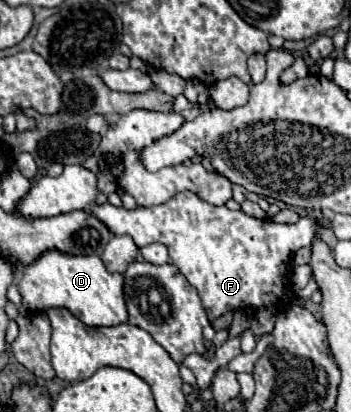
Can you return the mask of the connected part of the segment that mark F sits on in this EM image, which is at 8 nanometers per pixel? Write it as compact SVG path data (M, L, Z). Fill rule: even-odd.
M191 191L177 193L157 207L115 207L111 203L91 203L91 215L101 219L113 235L129 235L137 247L161 243L169 249L173 263L185 279L197 289L209 321L235 309L283 307L291 303L291 295L283 295L289 287L289 261L301 247L311 247L321 227L331 229L327 217L303 215L297 225L277 225L267 219L255 219L243 211L231 211L205 203Z

